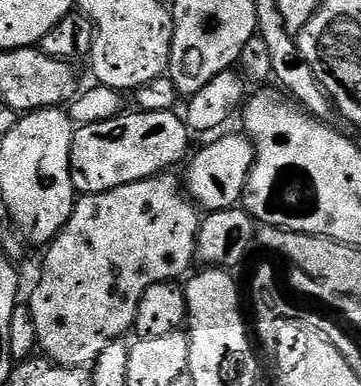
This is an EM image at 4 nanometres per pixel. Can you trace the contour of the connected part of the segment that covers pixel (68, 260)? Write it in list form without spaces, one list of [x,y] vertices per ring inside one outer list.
[[[165,172],[155,178],[148,178],[145,182],[126,184],[101,194],[85,194],[77,197],[70,220],[62,227],[58,237],[53,238],[47,249],[43,251],[43,254],[45,253],[44,275],[41,276],[40,283],[37,284],[36,291],[33,292],[32,299],[30,299],[34,328],[38,332],[38,346],[43,357],[47,358],[49,362],[55,362],[57,366],[65,366],[71,370],[91,367],[97,356],[108,347],[108,343],[123,339],[125,337],[123,334],[127,330],[129,333],[135,327],[138,300],[142,300],[142,292],[146,292],[146,288],[150,288],[150,284],[176,282],[183,279],[193,269],[191,266],[196,258],[196,237],[200,231],[201,215],[198,213],[196,203],[188,197],[181,179],[177,175],[175,178],[174,175],[175,173]]]

